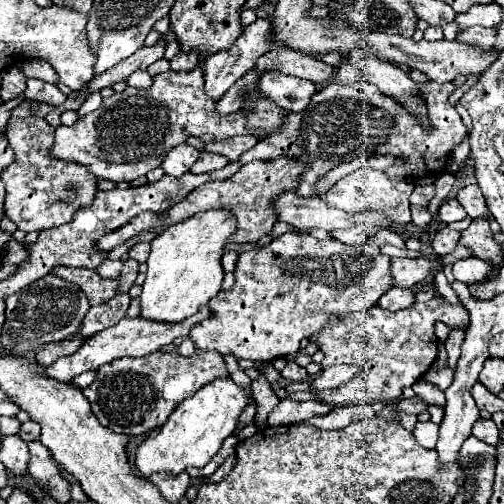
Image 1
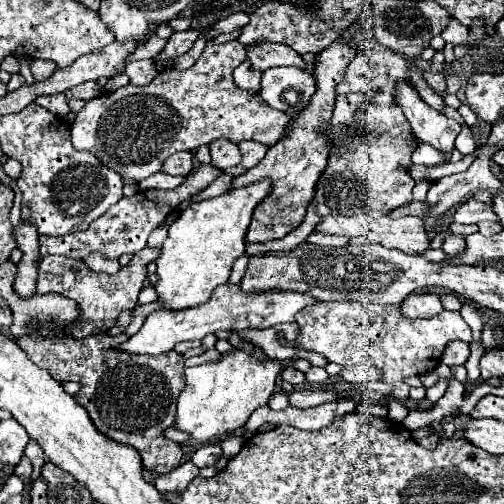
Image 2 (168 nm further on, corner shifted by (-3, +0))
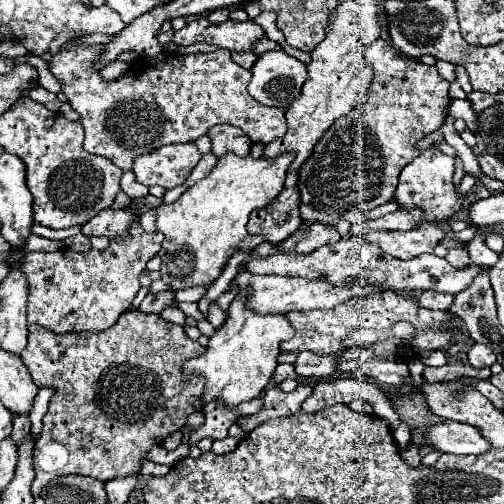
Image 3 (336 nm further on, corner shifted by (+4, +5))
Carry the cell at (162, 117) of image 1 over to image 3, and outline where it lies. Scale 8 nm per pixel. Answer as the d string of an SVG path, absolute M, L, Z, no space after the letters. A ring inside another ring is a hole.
M89 45L69 47L67 51L59 51L59 53L53 57L53 61L49 63L49 67L51 67L51 73L53 73L59 81L63 81L63 93L67 95L69 105L71 105L71 107L79 113L79 117L81 117L79 123L81 123L83 129L85 129L83 147L85 147L89 153L93 153L93 155L101 155L101 157L111 159L111 161L113 161L117 167L121 167L123 171L131 171L131 169L133 169L133 159L135 159L135 157L145 155L145 153L149 153L151 149L159 149L159 147L163 147L163 145L197 141L201 135L207 133L209 127L213 127L213 125L217 125L217 123L229 123L229 125L233 125L233 127L239 127L253 143L269 143L269 141L273 141L273 139L277 139L277 137L281 137L281 135L285 133L285 111L281 111L279 107L261 105L261 103L257 103L257 101L249 95L247 85L249 85L249 81L251 81L251 73L245 71L245 69L241 69L237 63L233 63L231 51L217 49L217 51L213 51L213 53L191 53L191 55L159 53L155 59L137 59L137 61L133 61L133 63L131 63L131 69L129 69L119 81L105 81L105 79L101 79L101 75L99 75L97 71L91 71L91 69L93 69L91 63L93 63L93 59L95 59L99 53L101 53L101 45L93 45L93 47L89 47Z

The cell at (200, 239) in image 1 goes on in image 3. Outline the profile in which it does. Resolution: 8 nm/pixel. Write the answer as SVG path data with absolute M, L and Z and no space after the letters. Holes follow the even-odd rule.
M285 153L285 155L275 157L275 159L265 159L265 157L261 157L261 159L253 159L253 157L233 157L233 155L225 155L225 157L219 159L217 167L215 167L205 179L201 179L199 183L195 183L193 187L189 187L189 189L187 189L187 191L175 201L175 203L171 203L171 205L159 205L159 207L157 207L157 229L165 235L163 245L161 245L161 251L159 251L159 257L161 257L161 261L163 261L163 263L161 263L161 279L171 287L171 291L179 291L179 289L195 287L195 285L211 285L211 283L223 273L223 269L225 269L229 257L237 251L237 245L239 245L239 243L245 239L245 235L247 235L245 225L247 225L247 221L249 221L249 213L255 211L255 209L261 209L261 207L269 205L269 203L281 193L281 189L283 189L283 181L285 181L285 173L287 173L291 161L293 161L293 155L291 155L291 153Z

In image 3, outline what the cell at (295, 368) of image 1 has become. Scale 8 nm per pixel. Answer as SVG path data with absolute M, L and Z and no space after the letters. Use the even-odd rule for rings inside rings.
M277 365L275 373L273 373L273 381L275 383L281 383L281 379L295 379L295 369L293 365Z

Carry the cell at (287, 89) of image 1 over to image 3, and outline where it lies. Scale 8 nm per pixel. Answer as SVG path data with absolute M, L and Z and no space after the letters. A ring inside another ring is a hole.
M267 51L267 53L263 53L257 59L257 63L253 65L251 73L253 73L253 79L249 83L251 97L257 99L263 105L271 105L271 107L279 107L279 109L287 109L297 99L297 95L301 93L301 87L307 79L305 63L287 55L285 51Z

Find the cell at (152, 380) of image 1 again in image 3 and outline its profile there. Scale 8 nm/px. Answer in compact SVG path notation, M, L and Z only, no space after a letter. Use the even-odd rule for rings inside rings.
M139 311L123 313L113 327L101 333L55 335L41 325L29 325L29 339L27 347L21 351L21 359L39 387L53 385L57 389L49 401L49 409L43 417L43 431L33 449L33 497L39 497L41 489L59 475L79 473L103 483L117 477L139 475L141 463L147 461L147 453L163 445L171 433L183 429L191 413L203 409L201 395L205 381L197 375L183 381L181 366L204 352L205 347L189 338L180 325L165 321L158 314Z

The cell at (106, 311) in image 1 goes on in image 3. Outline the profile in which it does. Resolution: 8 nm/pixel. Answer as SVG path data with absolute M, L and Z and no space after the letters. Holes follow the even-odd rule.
M162 291L157 293L149 292L141 303L141 313L161 313L165 307L173 305L175 293L173 291Z

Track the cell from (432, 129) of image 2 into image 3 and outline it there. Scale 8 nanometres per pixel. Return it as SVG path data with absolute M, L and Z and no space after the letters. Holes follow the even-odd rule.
M435 141L429 149L423 149L421 155L417 155L401 171L397 193L395 193L393 199L405 209L419 205L425 211L423 221L435 223L435 221L449 219L455 211L461 209L461 203L463 203L463 199L457 197L457 191L455 191L455 185L453 185L453 171L455 171L453 157L447 157L445 153L441 153L439 151L439 141Z

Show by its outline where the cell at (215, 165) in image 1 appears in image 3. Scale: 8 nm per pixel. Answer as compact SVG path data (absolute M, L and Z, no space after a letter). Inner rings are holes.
M215 125L207 131L211 139L211 153L215 157L223 157L227 153L235 153L237 157L247 157L251 149L251 141L239 133L233 125Z

